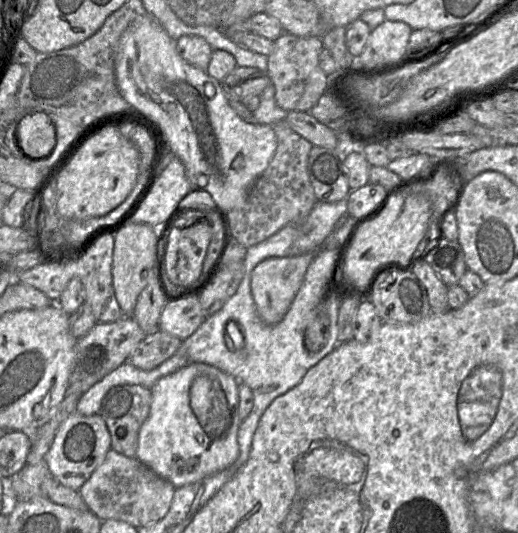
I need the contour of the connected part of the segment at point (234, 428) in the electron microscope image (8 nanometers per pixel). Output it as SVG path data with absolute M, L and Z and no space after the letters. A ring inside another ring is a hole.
M195 362L160 378L150 389L150 412L138 433L138 460L175 488L199 482L236 461L239 456L237 435L241 421L238 417L238 381L233 376L215 366Z

